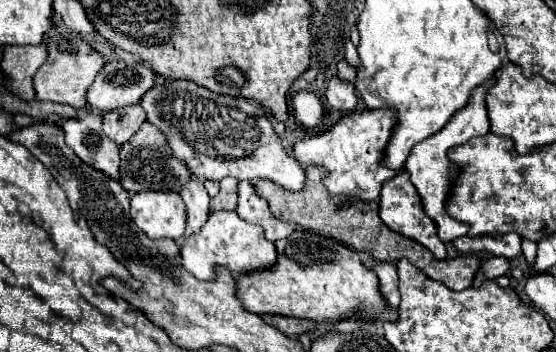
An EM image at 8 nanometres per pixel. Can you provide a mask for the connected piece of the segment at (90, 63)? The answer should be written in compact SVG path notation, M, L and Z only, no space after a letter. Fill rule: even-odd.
M62 31L62 33L66 33L66 47L62 49L62 43L58 43L56 39L48 41L48 45L46 45L48 57L34 75L34 91L40 101L68 103L74 109L82 109L82 107L86 107L84 93L86 93L88 85L92 85L96 73L104 67L104 59L78 33L68 33L68 31Z

